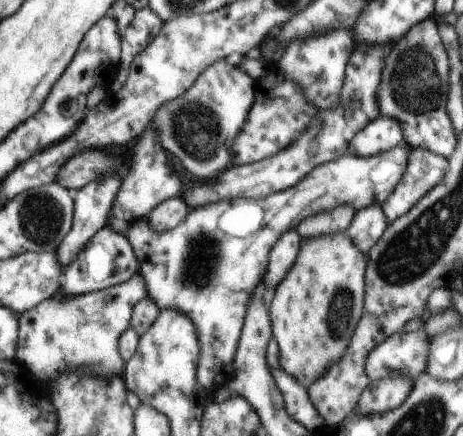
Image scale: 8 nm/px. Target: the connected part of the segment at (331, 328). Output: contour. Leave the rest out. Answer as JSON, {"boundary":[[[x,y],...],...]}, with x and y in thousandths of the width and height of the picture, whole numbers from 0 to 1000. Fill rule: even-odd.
{"boundary":[[[745,532],[657,548],[635,610],[594,661],[594,677],[581,697],[581,725],[603,794],[600,835],[605,846],[637,867],[661,894],[704,858],[715,837],[739,826],[771,755],[788,677],[788,594]]]}

